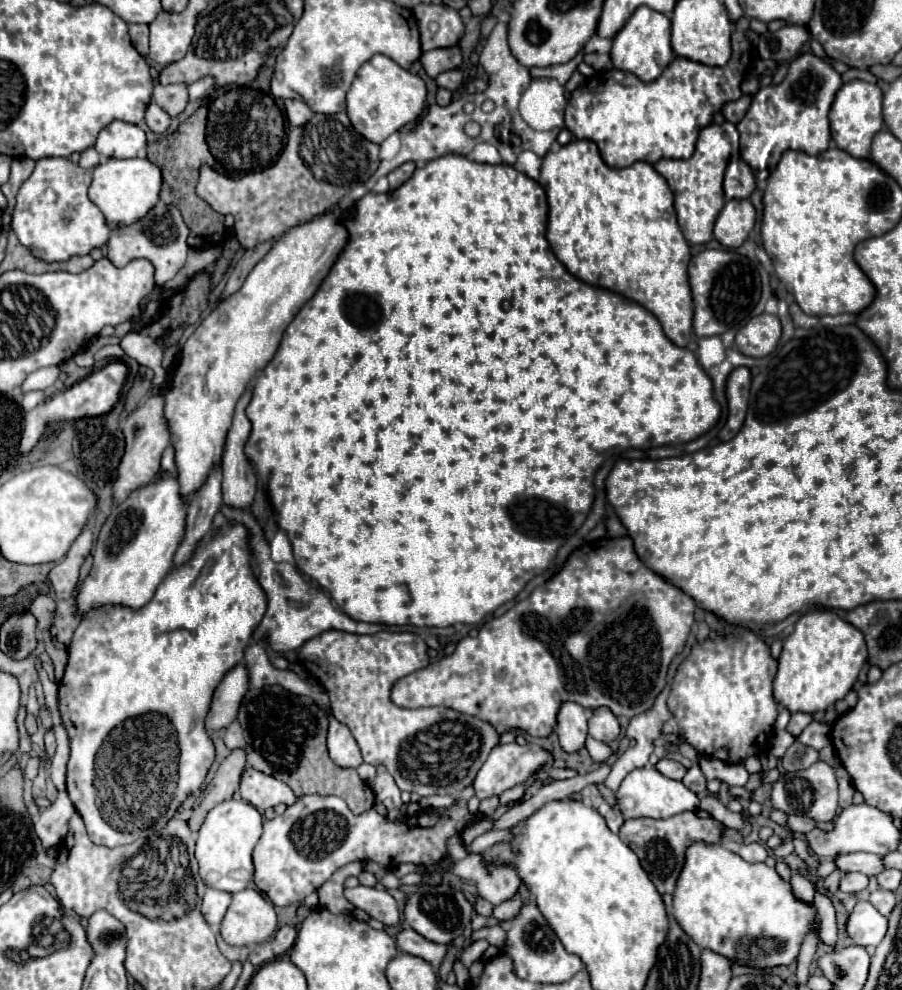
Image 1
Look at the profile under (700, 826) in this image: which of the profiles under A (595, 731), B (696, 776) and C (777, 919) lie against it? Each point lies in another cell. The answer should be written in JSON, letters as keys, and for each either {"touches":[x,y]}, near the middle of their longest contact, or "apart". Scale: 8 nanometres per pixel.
{"A":"apart","B":"apart","C":{"touches":[684,858]}}

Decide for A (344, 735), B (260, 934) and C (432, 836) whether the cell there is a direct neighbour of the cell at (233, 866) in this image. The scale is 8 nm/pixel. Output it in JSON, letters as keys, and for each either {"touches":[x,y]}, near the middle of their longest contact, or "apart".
{"A":"apart","B":{"touches":[242,889]},"C":{"touches":[252,852]}}

